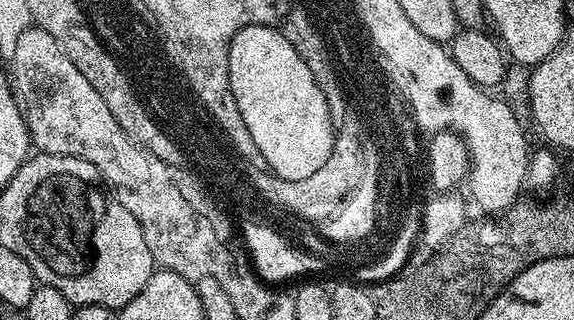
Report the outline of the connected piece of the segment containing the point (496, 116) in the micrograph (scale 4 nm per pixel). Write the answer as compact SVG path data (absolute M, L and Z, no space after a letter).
M456 72L458 92L454 98L438 100L436 104L418 104L422 110L414 110L413 125L420 131L427 130L433 136L443 132L459 134L470 154L468 187L474 202L487 215L497 216L503 210L519 201L526 181L526 165L530 162L531 151L526 150L526 136L514 115L511 103L487 92L478 86L464 72Z

